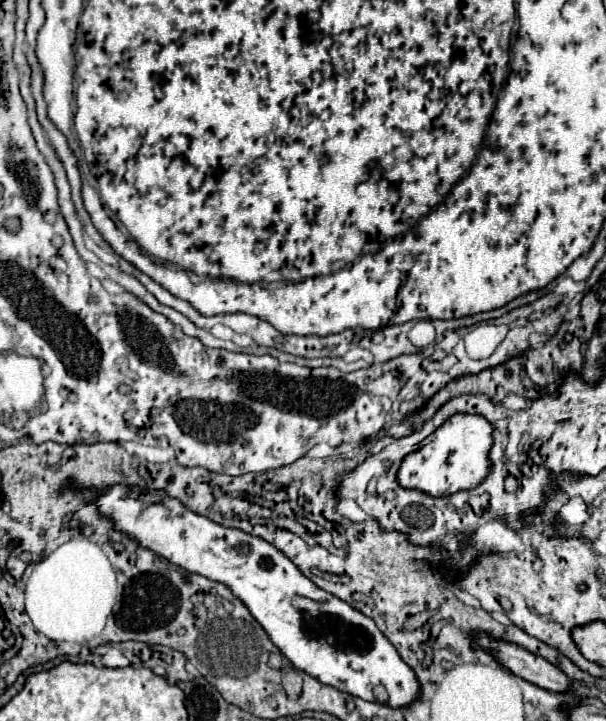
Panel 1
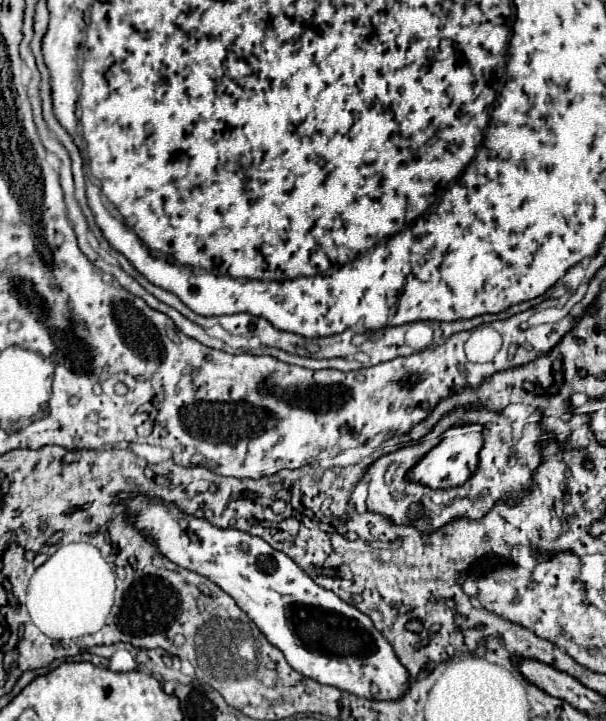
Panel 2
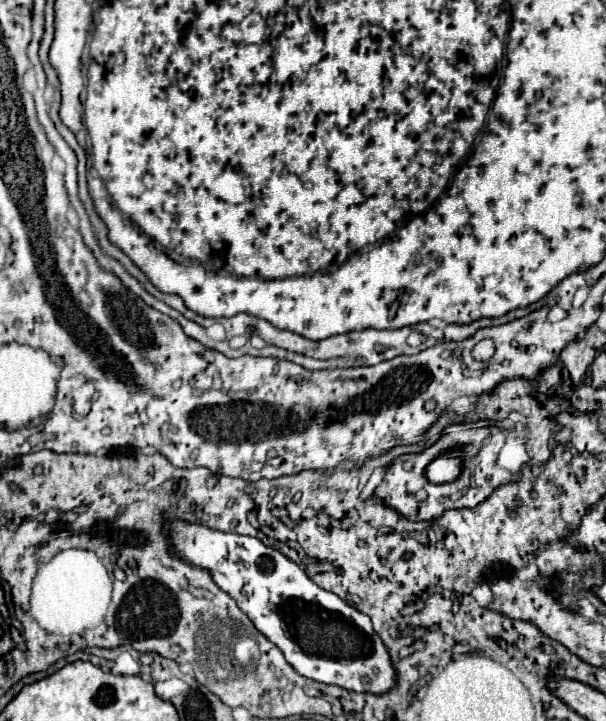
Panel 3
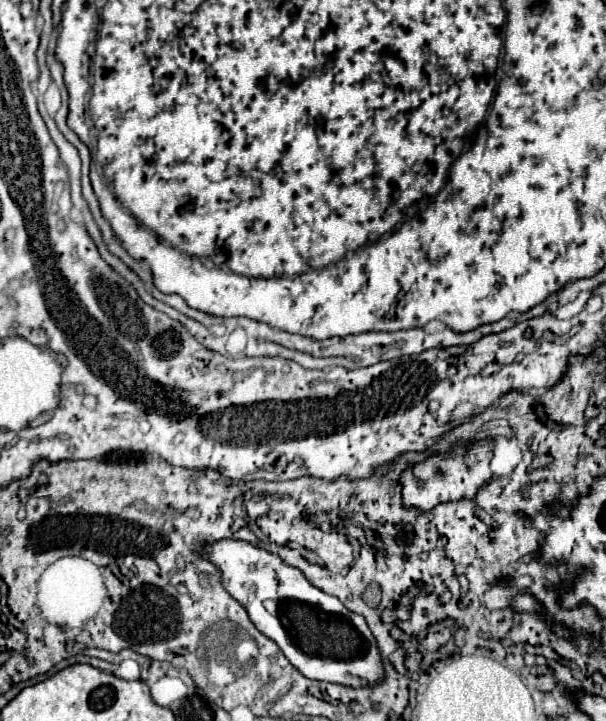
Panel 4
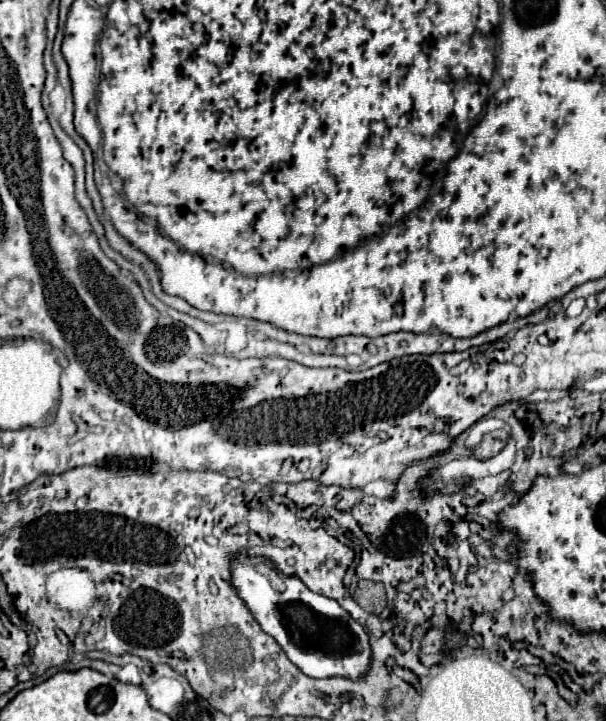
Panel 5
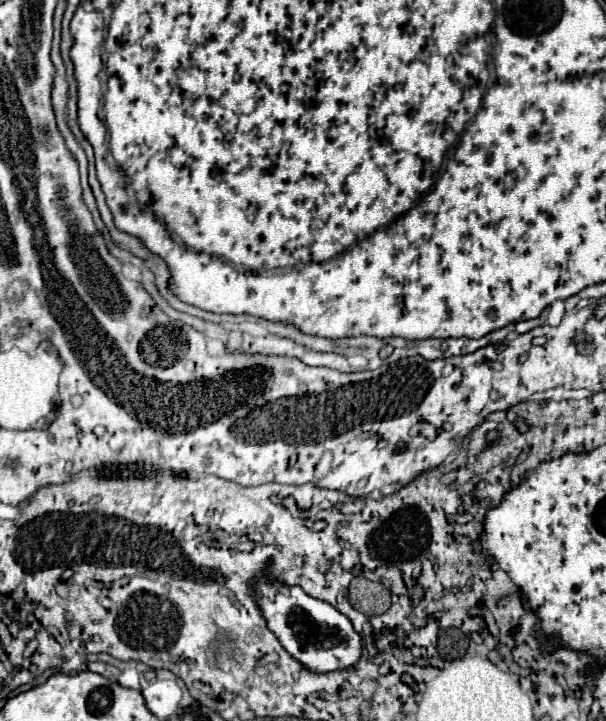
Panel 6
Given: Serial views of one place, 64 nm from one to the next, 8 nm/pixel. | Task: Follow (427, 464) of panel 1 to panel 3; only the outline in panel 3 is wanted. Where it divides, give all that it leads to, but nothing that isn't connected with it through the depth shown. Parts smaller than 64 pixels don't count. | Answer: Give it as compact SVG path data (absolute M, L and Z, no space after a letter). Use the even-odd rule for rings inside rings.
M452 452L452 454L440 456L432 464L428 464L428 468L426 468L428 480L432 480L434 484L444 484L444 482L460 476L460 464L462 462L458 456L460 456L460 452Z

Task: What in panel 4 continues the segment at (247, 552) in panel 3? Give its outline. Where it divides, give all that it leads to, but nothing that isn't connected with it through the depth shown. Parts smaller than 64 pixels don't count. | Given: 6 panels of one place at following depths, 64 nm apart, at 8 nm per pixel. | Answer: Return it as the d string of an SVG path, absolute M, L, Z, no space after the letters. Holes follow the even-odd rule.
M242 540L206 544L204 556L222 570L224 588L246 608L254 626L272 638L306 678L354 688L374 686L382 680L382 660L366 620L350 612L338 598L314 588L300 570ZM270 604L272 608L268 608Z

